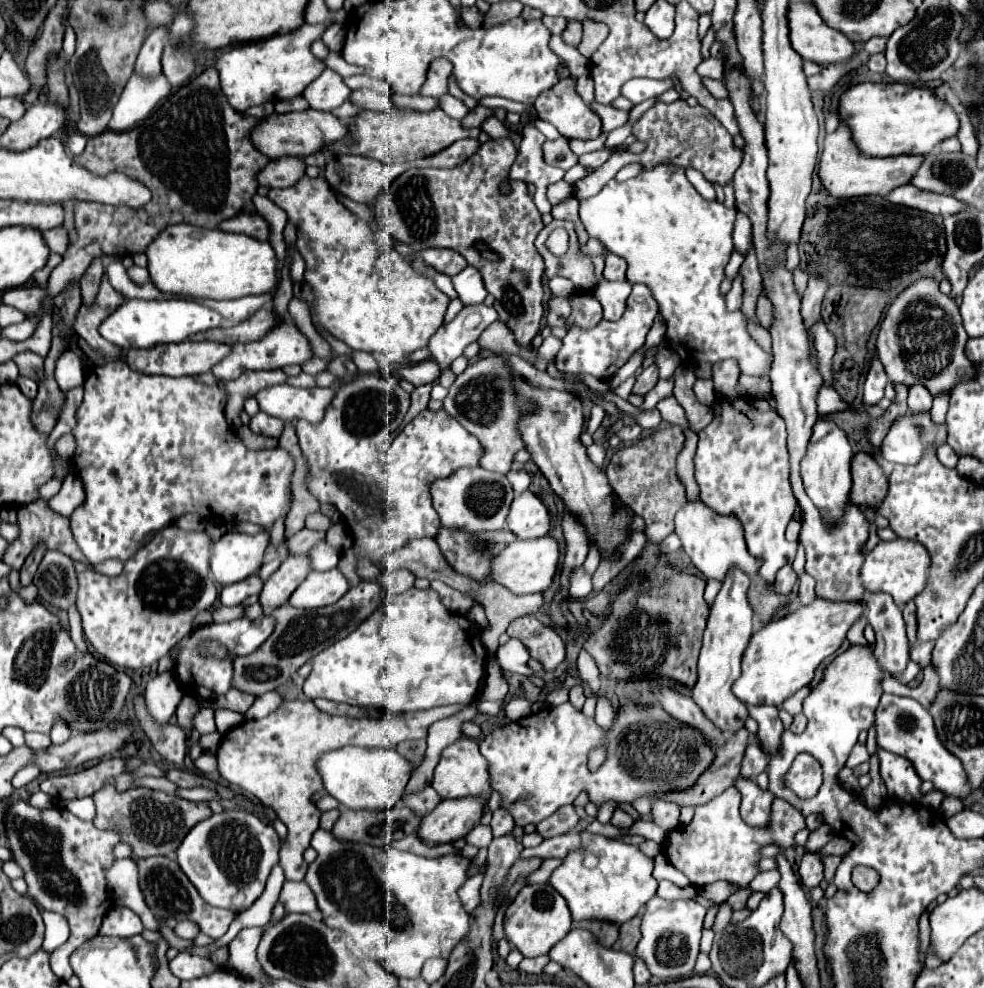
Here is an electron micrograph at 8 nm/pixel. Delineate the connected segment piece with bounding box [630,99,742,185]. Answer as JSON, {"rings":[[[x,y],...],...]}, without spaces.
{"rings":[[[678,99],[674,103],[654,103],[654,107],[650,107],[640,119],[638,123],[634,125],[634,135],[640,139],[640,141],[646,141],[648,147],[644,153],[640,155],[630,155],[630,163],[642,163],[644,169],[654,169],[656,165],[662,165],[662,163],[672,163],[672,165],[680,165],[680,167],[694,167],[698,169],[708,181],[712,183],[720,183],[720,185],[726,185],[732,181],[734,177],[734,171],[740,167],[740,161],[742,161],[742,151],[732,143],[732,135],[708,113],[704,111],[704,117],[708,121],[712,121],[712,125],[716,127],[716,137],[714,141],[710,143],[700,143],[700,141],[680,141],[680,131],[682,131],[682,125],[688,117],[694,117],[698,115],[700,109],[692,109],[688,107],[688,103],[684,99]]]}

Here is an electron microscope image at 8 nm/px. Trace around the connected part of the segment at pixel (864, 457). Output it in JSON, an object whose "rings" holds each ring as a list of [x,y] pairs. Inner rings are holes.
{"rings":[[[868,453],[852,457],[852,503],[876,507],[888,493],[888,477]]]}

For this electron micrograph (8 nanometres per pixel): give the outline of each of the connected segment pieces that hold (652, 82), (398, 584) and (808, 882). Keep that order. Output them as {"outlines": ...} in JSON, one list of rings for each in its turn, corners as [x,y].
{"outlines":[[[[630,79],[624,83],[622,87],[622,95],[626,99],[630,99],[634,105],[646,101],[646,99],[656,99],[660,97],[664,91],[674,89],[674,81],[672,79]]],[[[394,571],[394,573],[382,573],[382,579],[380,583],[384,585],[384,589],[388,591],[388,595],[398,595],[398,593],[404,593],[408,589],[414,587],[414,573],[410,571]]],[[[804,853],[800,867],[798,867],[798,875],[800,875],[800,881],[804,887],[808,887],[808,889],[816,887],[824,879],[822,859],[816,853]]]]}

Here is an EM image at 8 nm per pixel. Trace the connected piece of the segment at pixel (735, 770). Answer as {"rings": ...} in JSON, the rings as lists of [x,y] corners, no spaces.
{"rings":[[[742,727],[738,733],[734,733],[724,743],[724,747],[716,755],[716,765],[712,765],[712,769],[708,769],[708,773],[704,773],[704,777],[700,777],[696,787],[688,789],[684,793],[668,793],[668,795],[664,795],[664,799],[674,801],[678,805],[696,807],[696,805],[708,803],[720,791],[734,785],[734,781],[738,779],[738,773],[740,773],[740,763],[744,757],[744,749],[748,745],[748,737],[750,737],[750,731],[746,727]]]}

